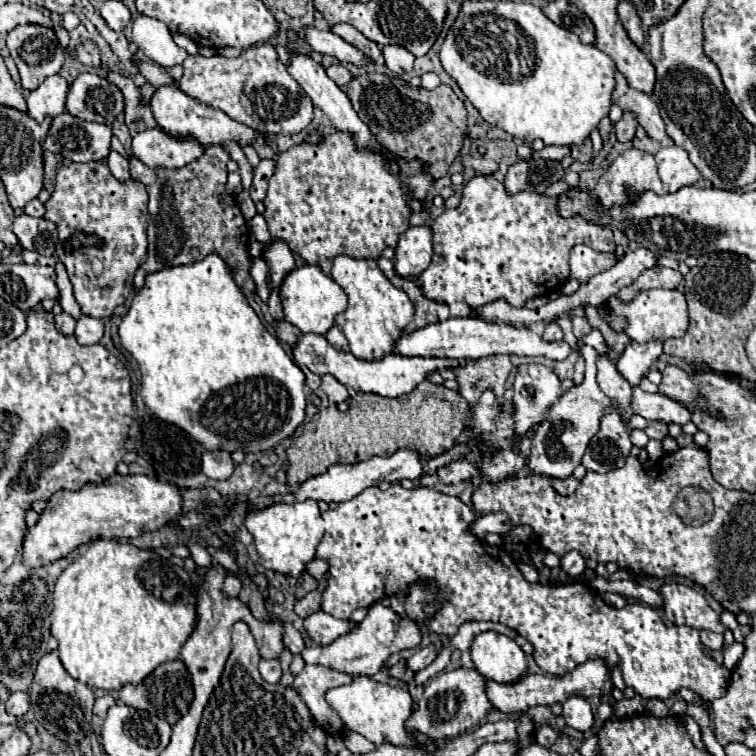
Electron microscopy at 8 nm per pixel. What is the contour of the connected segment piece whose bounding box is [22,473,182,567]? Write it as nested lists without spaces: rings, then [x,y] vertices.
[[[118,475],[96,485],[88,483],[80,491],[58,491],[48,501],[40,521],[28,529],[24,537],[22,563],[28,567],[42,567],[68,557],[80,545],[96,537],[132,539],[140,537],[148,527],[158,531],[170,519],[182,513],[182,493],[174,483],[162,483],[148,475]]]

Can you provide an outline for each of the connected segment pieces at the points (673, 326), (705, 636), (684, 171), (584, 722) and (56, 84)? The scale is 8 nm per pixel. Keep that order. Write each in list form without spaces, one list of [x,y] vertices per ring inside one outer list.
[[[650,289],[650,291],[640,291],[630,303],[622,303],[616,295],[612,295],[606,303],[618,317],[626,319],[626,329],[624,333],[634,339],[636,343],[648,343],[654,339],[670,339],[670,337],[682,337],[688,329],[688,309],[686,309],[686,299],[682,291],[676,289]]]
[[[700,631],[700,639],[704,643],[704,647],[708,649],[722,649],[724,647],[724,637],[712,631]]]
[[[672,143],[668,147],[664,145],[654,155],[654,159],[656,159],[658,175],[670,193],[674,193],[686,185],[694,185],[702,179],[700,171],[690,163],[688,153],[682,147],[676,147]]]
[[[570,697],[564,705],[564,719],[566,719],[566,725],[586,733],[594,727],[594,713],[592,713],[592,707],[590,703],[584,699],[584,697]]]
[[[60,75],[48,77],[36,91],[28,93],[28,113],[42,121],[46,115],[56,117],[66,109],[66,95],[68,95],[68,83]]]

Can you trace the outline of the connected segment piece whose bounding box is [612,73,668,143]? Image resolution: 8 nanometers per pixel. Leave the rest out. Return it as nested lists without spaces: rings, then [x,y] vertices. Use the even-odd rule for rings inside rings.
[[[616,73],[616,89],[614,89],[614,103],[624,109],[624,111],[632,111],[638,119],[638,123],[646,129],[646,133],[660,141],[660,143],[666,143],[668,141],[668,135],[666,135],[666,125],[660,117],[660,111],[658,111],[658,105],[652,101],[650,95],[642,93],[642,91],[636,91],[632,87],[628,87],[626,79],[622,73]]]

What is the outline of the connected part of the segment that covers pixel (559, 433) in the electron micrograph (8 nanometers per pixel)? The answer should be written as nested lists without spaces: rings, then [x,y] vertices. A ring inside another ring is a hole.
[[[590,345],[582,347],[582,355],[586,359],[586,377],[582,385],[572,387],[568,393],[562,395],[562,399],[550,407],[546,413],[546,419],[538,425],[534,437],[532,437],[532,449],[528,457],[528,467],[536,475],[546,475],[550,479],[566,479],[572,475],[572,471],[580,465],[582,453],[594,433],[598,431],[600,417],[604,411],[614,409],[612,401],[600,391],[596,383],[596,351]]]

